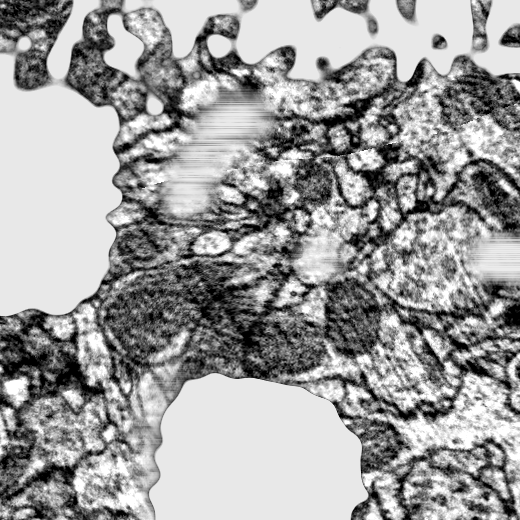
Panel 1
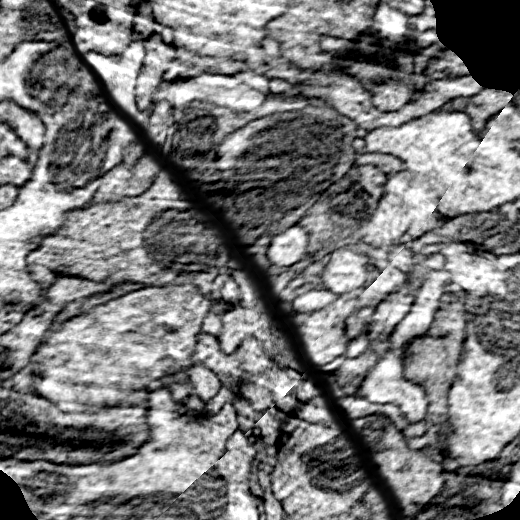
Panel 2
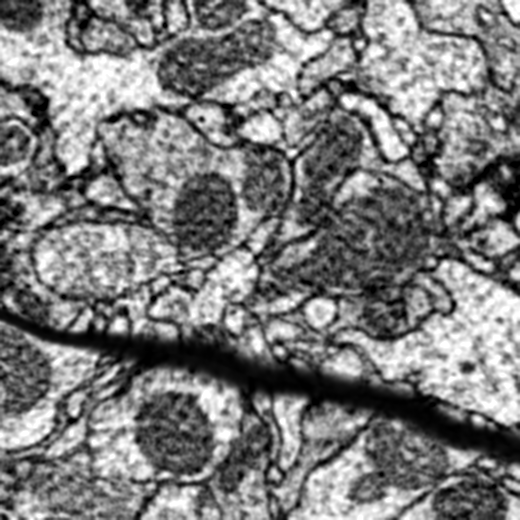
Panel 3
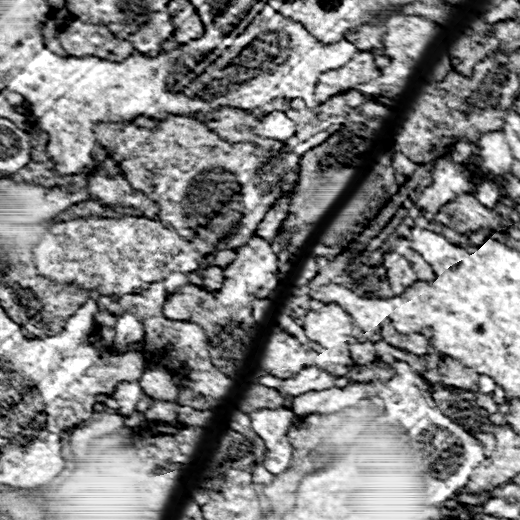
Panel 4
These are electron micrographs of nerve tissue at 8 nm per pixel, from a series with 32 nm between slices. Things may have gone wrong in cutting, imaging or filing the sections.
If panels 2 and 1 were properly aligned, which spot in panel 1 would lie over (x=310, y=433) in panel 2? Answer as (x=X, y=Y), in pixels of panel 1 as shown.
(x=330, y=94)

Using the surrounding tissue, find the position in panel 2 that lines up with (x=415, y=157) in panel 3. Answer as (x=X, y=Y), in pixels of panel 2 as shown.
(x=275, y=89)

